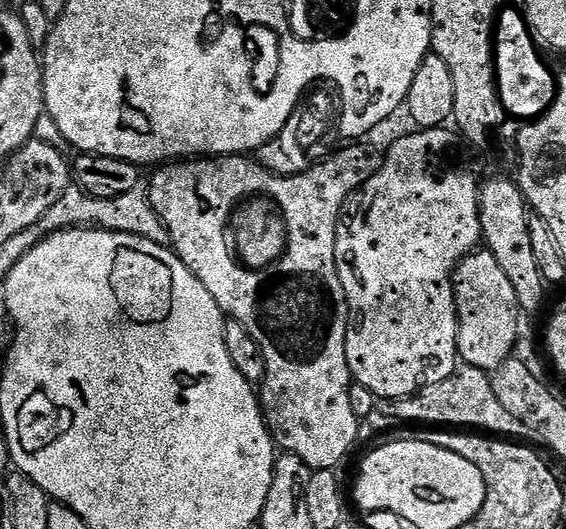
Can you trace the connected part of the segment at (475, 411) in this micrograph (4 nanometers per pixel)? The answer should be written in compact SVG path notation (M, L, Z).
M465 364L458 365L440 384L427 386L425 390L418 391L408 398L408 424L418 422L431 422L434 428L469 428L474 432L485 432L490 436L509 436L514 440L522 440L527 437L526 425L500 400L496 400L496 392L491 375L485 370Z

